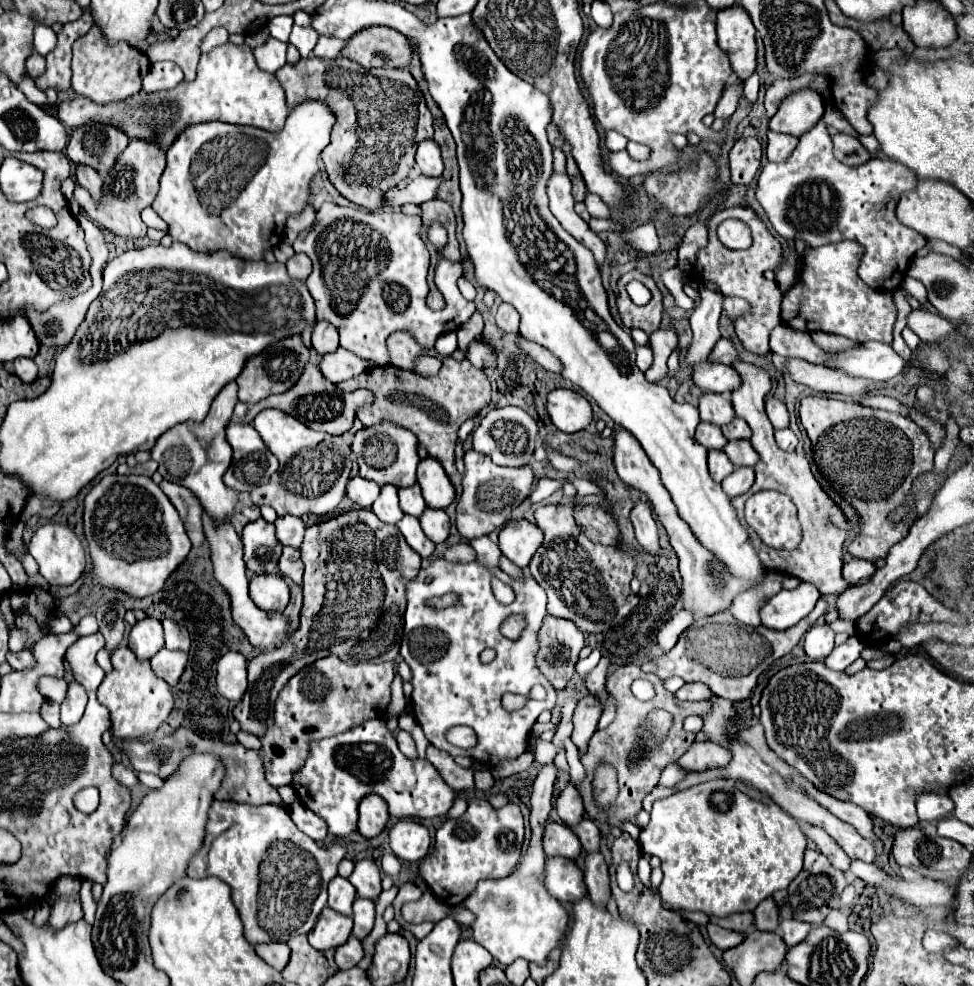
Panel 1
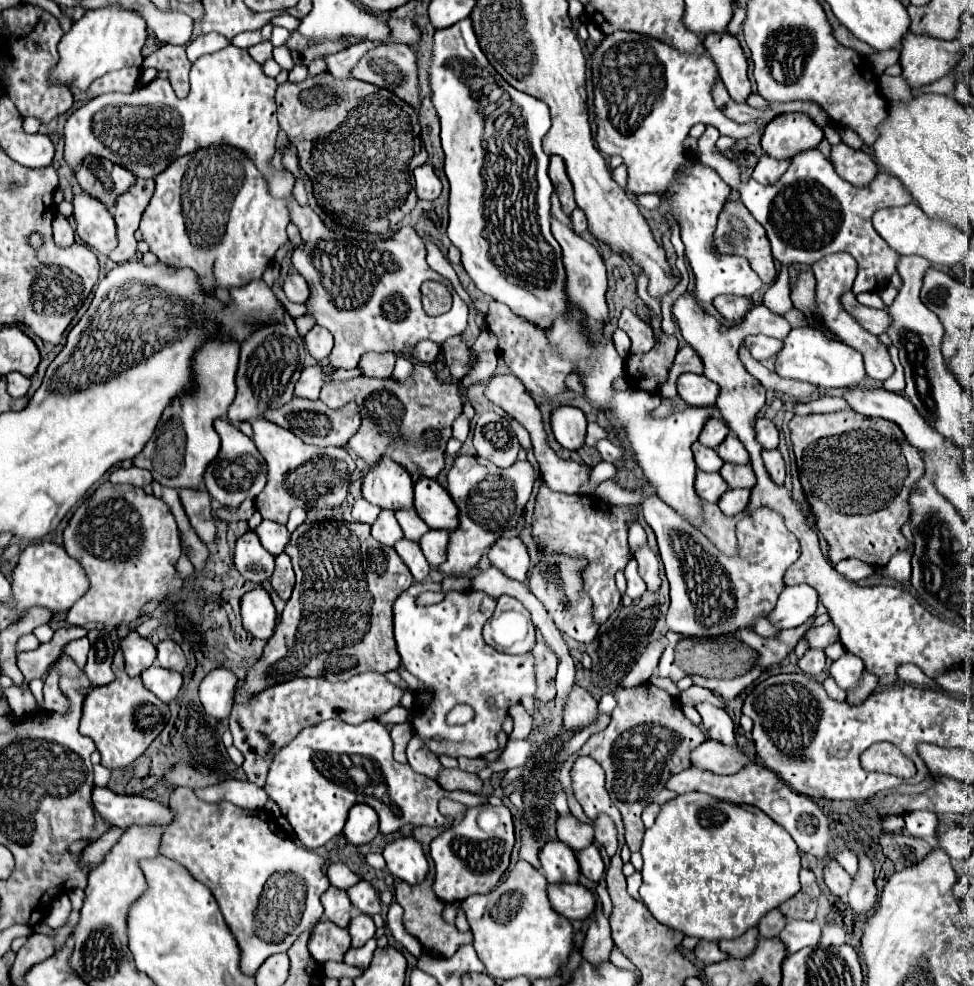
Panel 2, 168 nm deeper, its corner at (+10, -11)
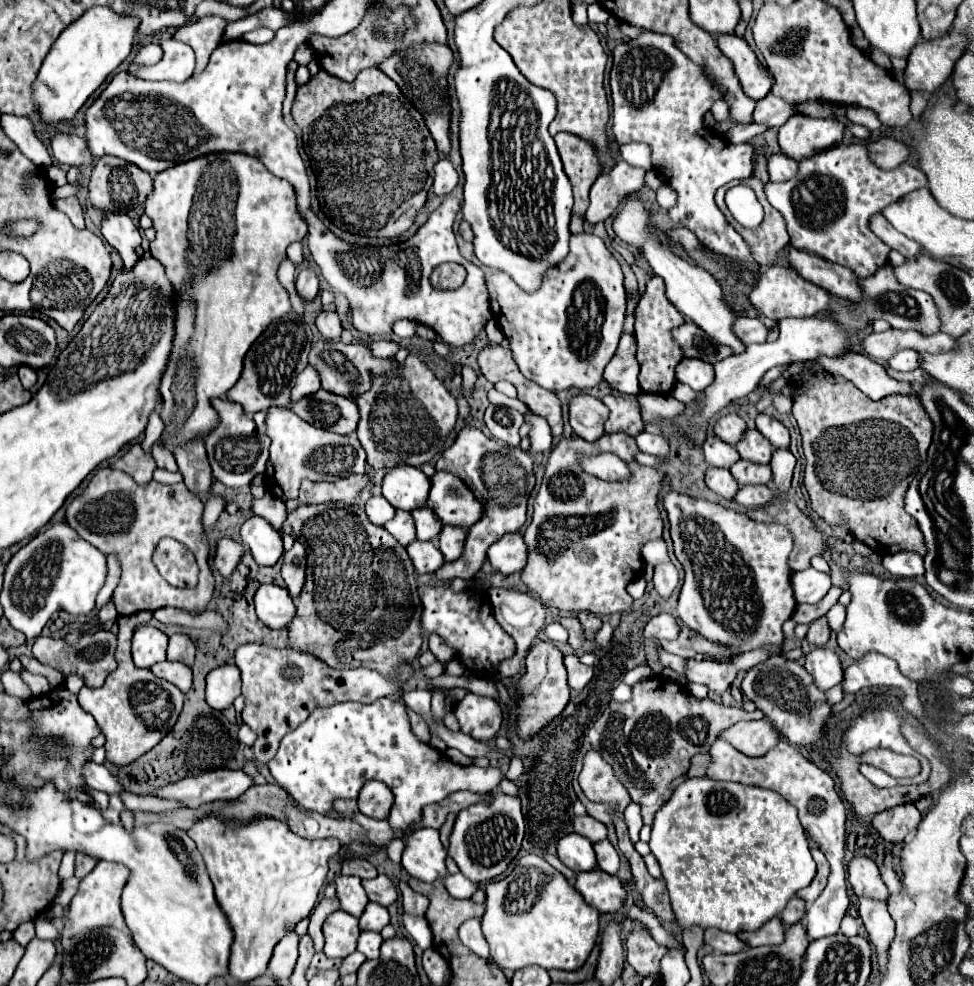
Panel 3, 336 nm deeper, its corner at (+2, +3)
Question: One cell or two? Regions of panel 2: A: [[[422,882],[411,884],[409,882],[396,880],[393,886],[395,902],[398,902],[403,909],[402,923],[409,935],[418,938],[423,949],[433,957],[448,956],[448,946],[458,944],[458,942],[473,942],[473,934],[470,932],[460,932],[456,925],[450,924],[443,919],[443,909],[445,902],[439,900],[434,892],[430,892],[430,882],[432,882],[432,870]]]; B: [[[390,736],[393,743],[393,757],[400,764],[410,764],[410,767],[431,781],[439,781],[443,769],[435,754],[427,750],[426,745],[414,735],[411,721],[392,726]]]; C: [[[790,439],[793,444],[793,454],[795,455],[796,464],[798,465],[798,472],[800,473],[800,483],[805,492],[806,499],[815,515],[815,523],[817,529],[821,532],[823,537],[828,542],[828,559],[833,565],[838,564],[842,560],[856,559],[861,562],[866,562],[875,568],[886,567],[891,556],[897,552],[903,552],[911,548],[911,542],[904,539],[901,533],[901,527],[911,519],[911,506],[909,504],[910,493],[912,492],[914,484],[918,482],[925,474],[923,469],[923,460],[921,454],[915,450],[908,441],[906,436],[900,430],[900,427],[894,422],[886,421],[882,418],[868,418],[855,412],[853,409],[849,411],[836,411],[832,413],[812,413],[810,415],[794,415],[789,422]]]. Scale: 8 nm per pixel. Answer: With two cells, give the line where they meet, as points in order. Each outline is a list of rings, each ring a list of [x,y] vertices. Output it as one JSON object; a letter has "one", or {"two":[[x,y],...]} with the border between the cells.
{"A":"one","B":{"two":[[414,737],[409,740],[405,749],[407,763]]},"C":"one"}

